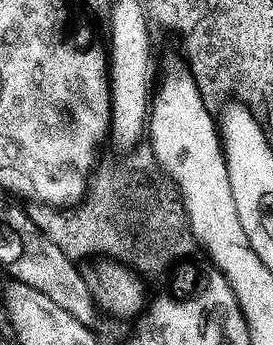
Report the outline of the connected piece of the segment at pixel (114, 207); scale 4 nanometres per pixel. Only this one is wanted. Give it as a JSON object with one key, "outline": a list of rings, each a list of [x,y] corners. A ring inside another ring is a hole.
{"outline":[[[137,146],[119,158],[121,160],[112,160],[109,164],[101,163],[93,171],[83,200],[71,210],[33,203],[27,219],[71,260],[119,260],[141,277],[149,278],[166,271],[172,263],[191,257],[188,255],[197,247],[197,242],[192,237],[176,185],[160,167],[151,147]]]}

